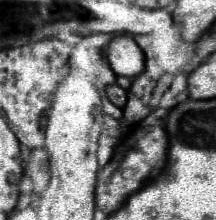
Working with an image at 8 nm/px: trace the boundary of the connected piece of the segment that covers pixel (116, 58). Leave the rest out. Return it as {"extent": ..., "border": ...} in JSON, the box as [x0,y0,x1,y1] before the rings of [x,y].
{"extent":[104,35,146,79],"border":[[[116,35],[104,49],[104,55],[116,75],[134,79],[144,71],[146,57],[130,35]]]}

